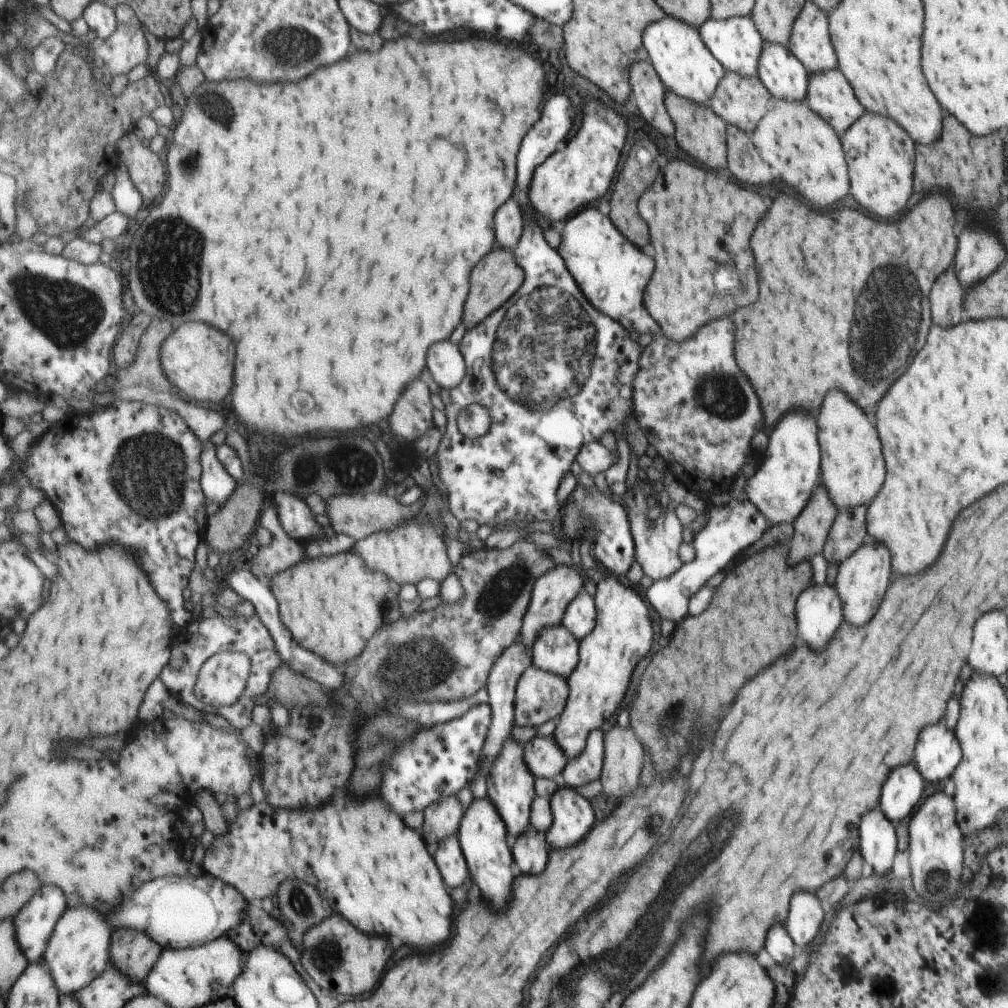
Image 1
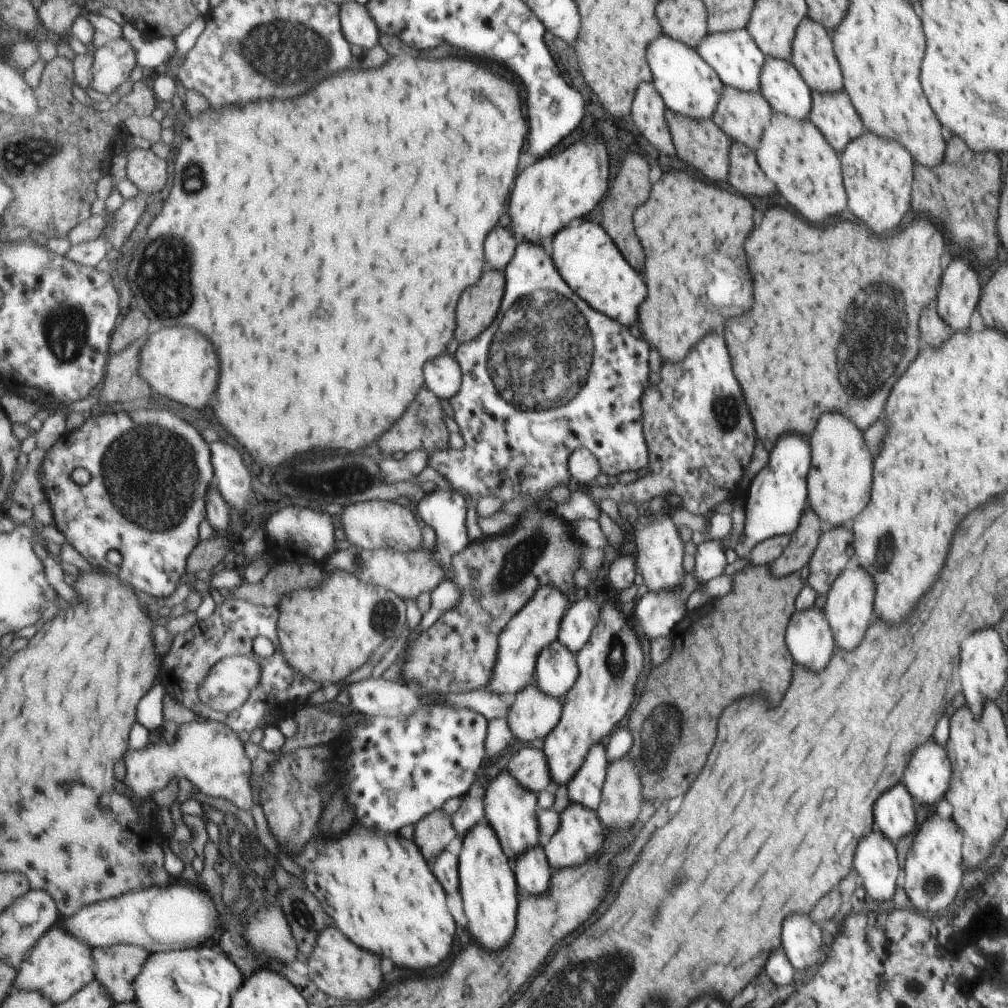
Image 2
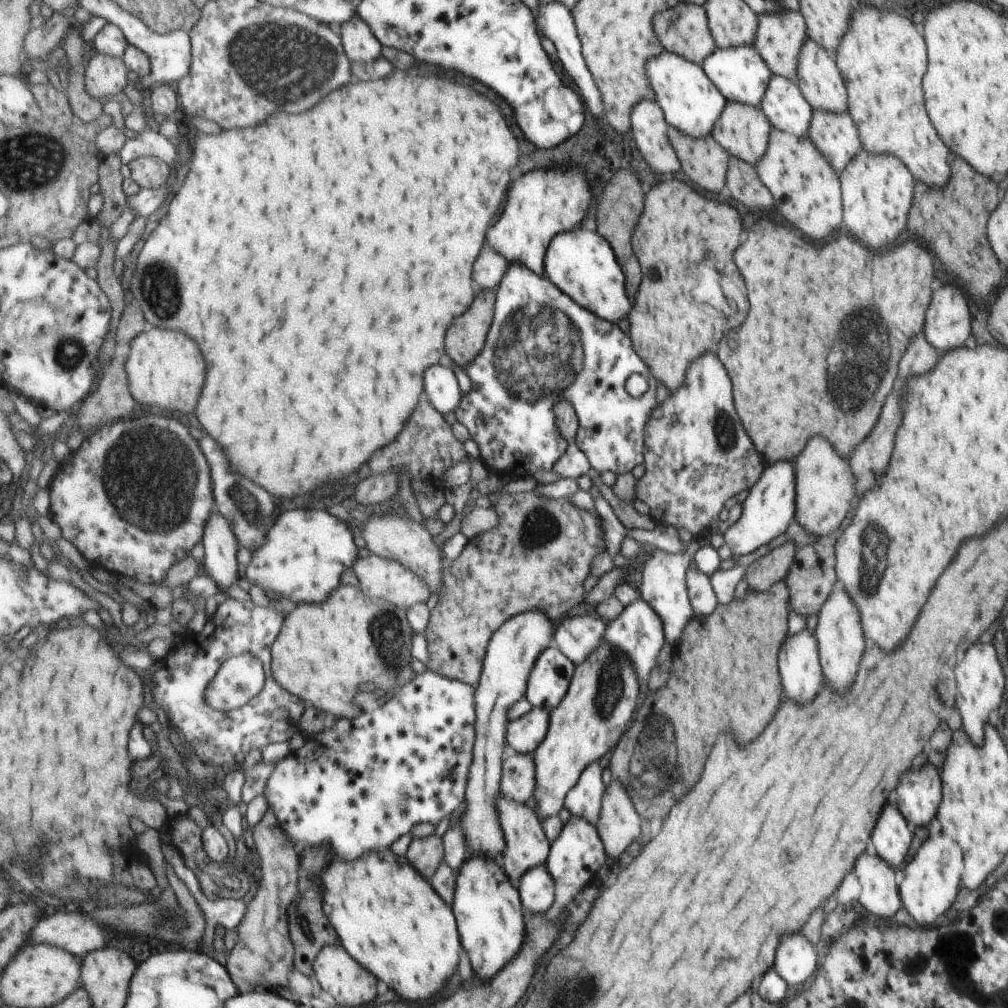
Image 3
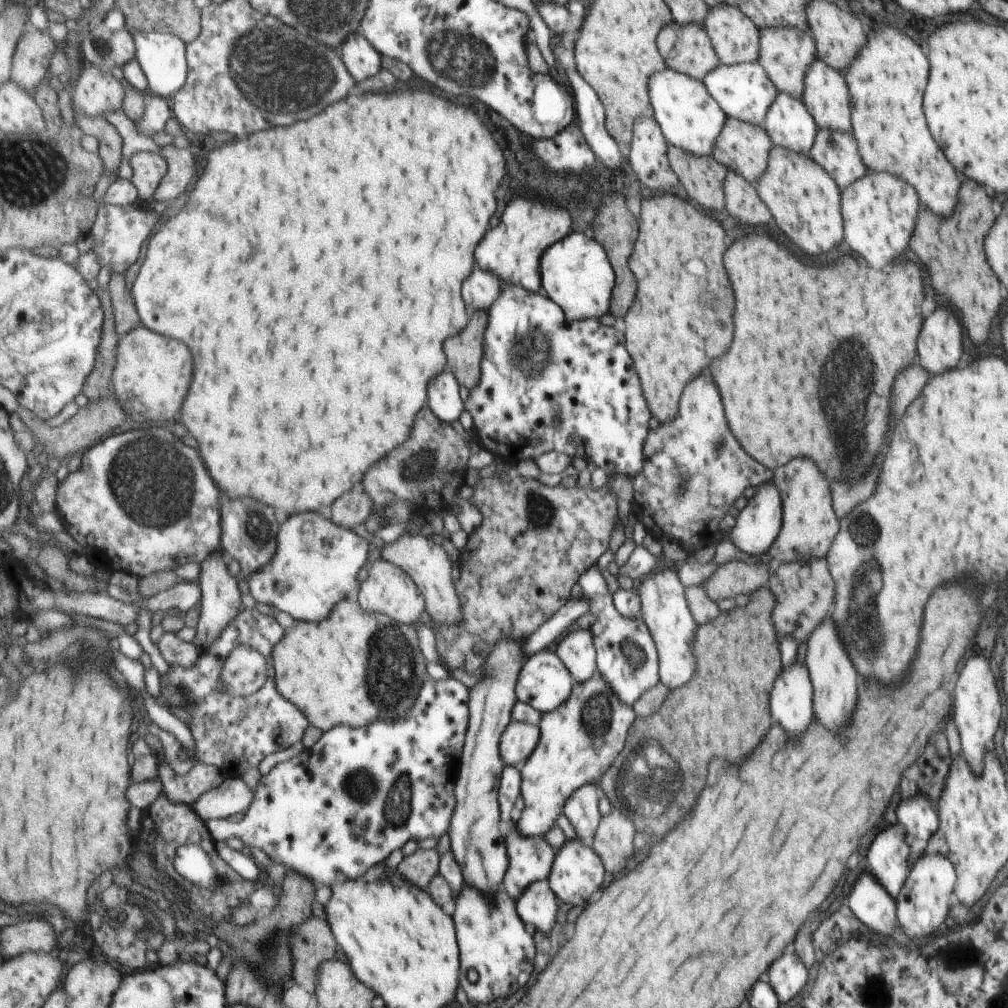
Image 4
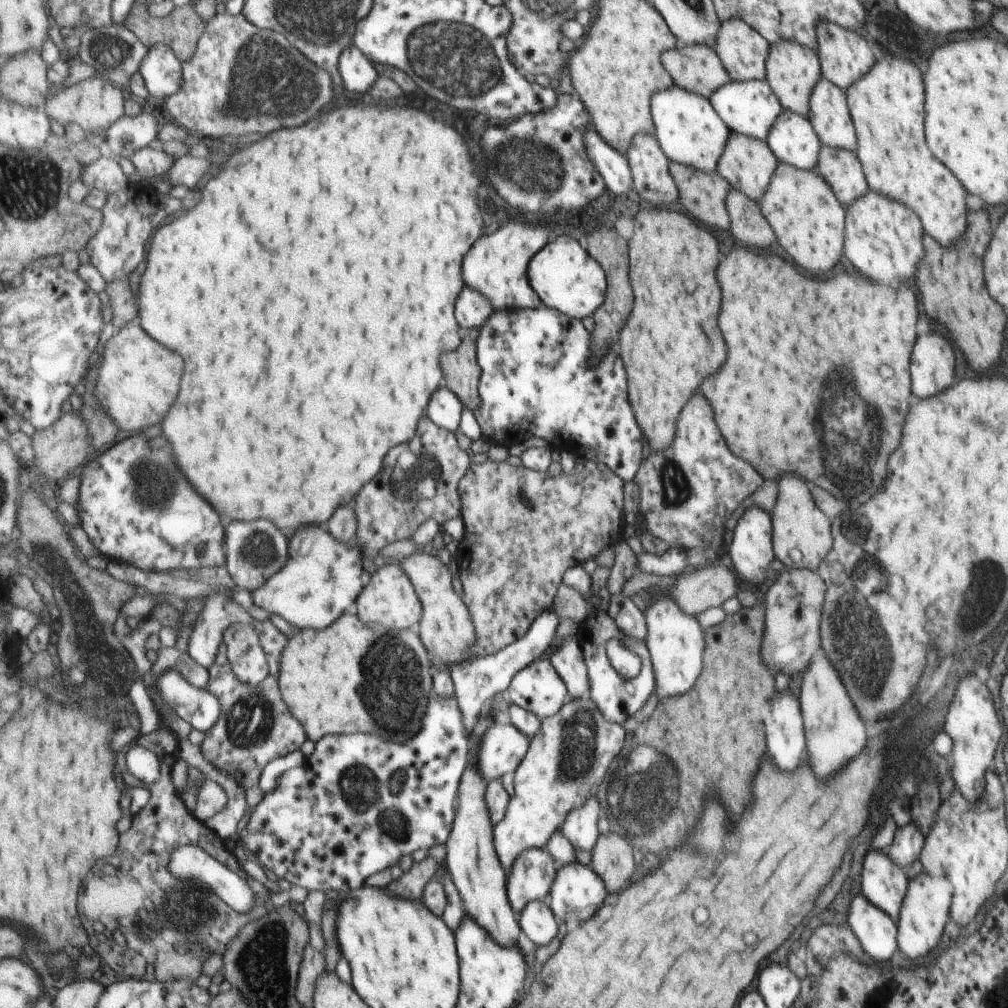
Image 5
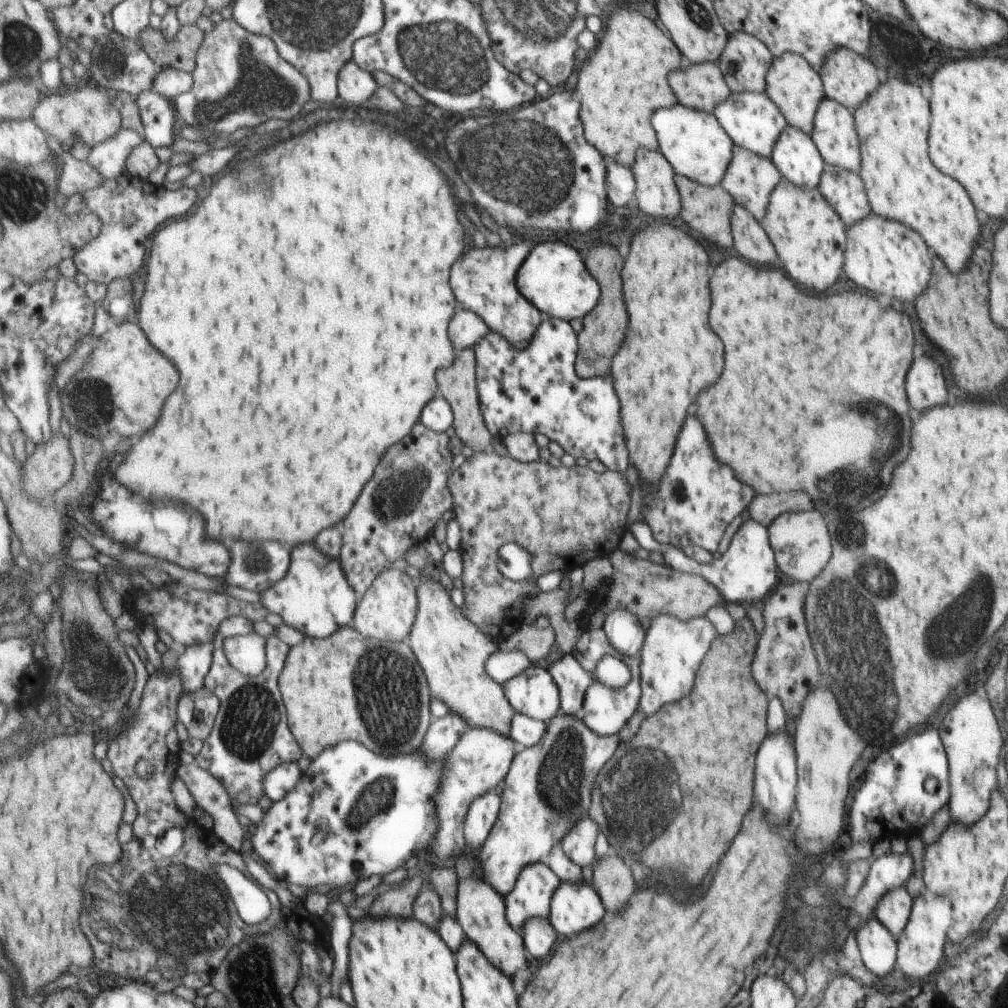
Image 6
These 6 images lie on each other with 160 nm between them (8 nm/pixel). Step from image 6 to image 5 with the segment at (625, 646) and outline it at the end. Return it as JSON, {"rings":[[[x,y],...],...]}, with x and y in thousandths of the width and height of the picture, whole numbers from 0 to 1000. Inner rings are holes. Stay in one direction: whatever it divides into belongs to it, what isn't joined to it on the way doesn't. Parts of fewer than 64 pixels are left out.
{"rings":[[[618,587],[607,591],[603,609],[621,632],[641,635],[643,629],[641,609],[636,607],[636,601],[632,601],[624,591],[620,591]]]}

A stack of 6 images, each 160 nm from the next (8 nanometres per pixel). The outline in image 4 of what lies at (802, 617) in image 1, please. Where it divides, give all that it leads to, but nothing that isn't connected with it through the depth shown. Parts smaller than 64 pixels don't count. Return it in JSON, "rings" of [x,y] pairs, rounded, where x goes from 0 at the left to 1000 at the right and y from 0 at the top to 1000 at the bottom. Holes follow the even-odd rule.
{"rings":[[[787,656],[767,677],[763,694],[767,714],[779,720],[783,728],[795,728],[807,712],[806,687],[801,662],[796,657]]]}

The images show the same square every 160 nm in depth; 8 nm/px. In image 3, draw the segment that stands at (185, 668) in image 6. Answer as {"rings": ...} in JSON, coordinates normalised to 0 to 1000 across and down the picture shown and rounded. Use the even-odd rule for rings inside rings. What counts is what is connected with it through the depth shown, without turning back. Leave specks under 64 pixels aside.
{"rings":[[[215,505],[211,506],[202,523],[201,563],[218,581],[218,587],[224,589],[225,583],[237,576],[238,536],[229,519]]]}

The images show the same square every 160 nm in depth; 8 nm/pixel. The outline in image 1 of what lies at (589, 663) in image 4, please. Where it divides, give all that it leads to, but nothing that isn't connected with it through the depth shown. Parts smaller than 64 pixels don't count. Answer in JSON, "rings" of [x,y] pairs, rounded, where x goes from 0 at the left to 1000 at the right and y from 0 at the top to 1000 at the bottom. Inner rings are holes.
{"rings":[[[576,584],[570,595],[567,595],[566,599],[564,599],[559,619],[565,626],[568,626],[576,637],[590,625],[592,610],[591,593],[584,591],[582,585]]]}

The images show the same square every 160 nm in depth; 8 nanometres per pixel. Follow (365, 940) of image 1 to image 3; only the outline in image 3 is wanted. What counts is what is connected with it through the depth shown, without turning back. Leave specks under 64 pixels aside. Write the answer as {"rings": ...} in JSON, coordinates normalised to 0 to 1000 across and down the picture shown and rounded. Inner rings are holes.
{"rings":[[[338,935],[322,938],[318,941],[312,954],[311,967],[319,982],[340,998],[362,998],[374,990],[374,968],[352,953]]]}

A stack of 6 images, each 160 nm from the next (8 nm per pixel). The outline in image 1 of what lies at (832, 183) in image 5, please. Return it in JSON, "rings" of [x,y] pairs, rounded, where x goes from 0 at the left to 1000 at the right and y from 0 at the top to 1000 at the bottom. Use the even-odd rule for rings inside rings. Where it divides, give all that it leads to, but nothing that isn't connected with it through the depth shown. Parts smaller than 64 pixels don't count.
{"rings":[[[832,68],[807,72],[803,77],[800,100],[803,107],[818,118],[830,133],[838,131],[842,123],[858,110],[850,103],[850,96]]]}

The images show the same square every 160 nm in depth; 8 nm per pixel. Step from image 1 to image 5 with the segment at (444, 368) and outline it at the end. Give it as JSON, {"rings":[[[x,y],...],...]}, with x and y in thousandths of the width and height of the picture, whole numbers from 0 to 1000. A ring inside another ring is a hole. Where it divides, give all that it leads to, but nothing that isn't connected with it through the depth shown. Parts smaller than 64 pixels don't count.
{"rings":[[[439,382],[430,391],[423,411],[437,425],[451,429],[456,426],[459,409],[460,403],[455,393]]]}

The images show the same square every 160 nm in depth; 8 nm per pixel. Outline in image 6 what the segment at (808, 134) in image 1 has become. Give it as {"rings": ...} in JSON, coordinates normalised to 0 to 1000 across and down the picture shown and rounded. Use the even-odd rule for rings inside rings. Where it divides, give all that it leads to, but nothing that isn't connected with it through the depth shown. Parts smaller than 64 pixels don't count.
{"rings":[[[775,177],[763,193],[754,223],[769,245],[771,256],[775,260],[777,268],[783,272],[783,276],[787,276],[789,280],[793,280],[793,282],[797,282],[797,284],[801,284],[803,288],[809,288],[809,290],[820,288],[830,278],[830,274],[834,270],[834,262],[836,262],[838,230],[836,230],[836,222],[834,222],[832,213],[814,194],[812,186],[800,188]]]}

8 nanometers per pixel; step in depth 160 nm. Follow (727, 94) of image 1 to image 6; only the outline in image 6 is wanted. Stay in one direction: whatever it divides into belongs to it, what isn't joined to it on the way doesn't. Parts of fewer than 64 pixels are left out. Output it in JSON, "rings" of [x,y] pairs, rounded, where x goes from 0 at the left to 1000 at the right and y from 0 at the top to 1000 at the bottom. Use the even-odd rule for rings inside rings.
{"rings":[[[727,144],[727,151],[714,179],[714,184],[731,199],[731,202],[740,206],[752,219],[758,215],[763,193],[774,180],[775,173],[765,157],[756,156],[739,146]]]}

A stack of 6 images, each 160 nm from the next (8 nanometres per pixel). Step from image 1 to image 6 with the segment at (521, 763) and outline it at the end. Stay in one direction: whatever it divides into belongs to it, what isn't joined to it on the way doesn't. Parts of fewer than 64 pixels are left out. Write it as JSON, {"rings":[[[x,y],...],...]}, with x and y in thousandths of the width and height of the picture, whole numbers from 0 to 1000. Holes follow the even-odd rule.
{"rings":[[[537,854],[521,859],[512,875],[511,881],[502,889],[505,915],[518,924],[520,917],[529,910],[545,911],[549,888],[557,876],[556,869],[543,855]]]}

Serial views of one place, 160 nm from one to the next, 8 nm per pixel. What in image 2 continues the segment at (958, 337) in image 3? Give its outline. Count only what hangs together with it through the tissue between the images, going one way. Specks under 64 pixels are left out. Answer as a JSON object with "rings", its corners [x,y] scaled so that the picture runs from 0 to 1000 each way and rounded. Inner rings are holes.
{"rings":[[[952,255],[939,259],[929,296],[929,309],[944,329],[960,325],[961,313],[971,296],[971,286],[971,274],[961,260]]]}

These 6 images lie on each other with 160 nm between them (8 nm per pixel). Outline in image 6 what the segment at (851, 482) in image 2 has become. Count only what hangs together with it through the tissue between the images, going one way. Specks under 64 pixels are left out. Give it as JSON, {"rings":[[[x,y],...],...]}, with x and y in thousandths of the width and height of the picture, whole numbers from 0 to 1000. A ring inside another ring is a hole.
{"rings":[[[813,505],[805,507],[781,507],[770,512],[761,522],[766,545],[770,549],[772,564],[777,573],[784,571],[787,577],[802,578],[821,560],[824,542],[818,518]]]}

